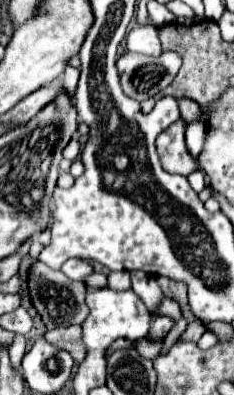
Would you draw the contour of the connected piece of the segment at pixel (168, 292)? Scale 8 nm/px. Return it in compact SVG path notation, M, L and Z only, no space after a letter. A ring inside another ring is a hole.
M158 277L158 285L162 287L166 297L178 301L186 321L198 321L198 317L188 307L188 297L186 297L186 285L184 283L178 283L178 281L172 281L172 279L166 279L166 277Z

